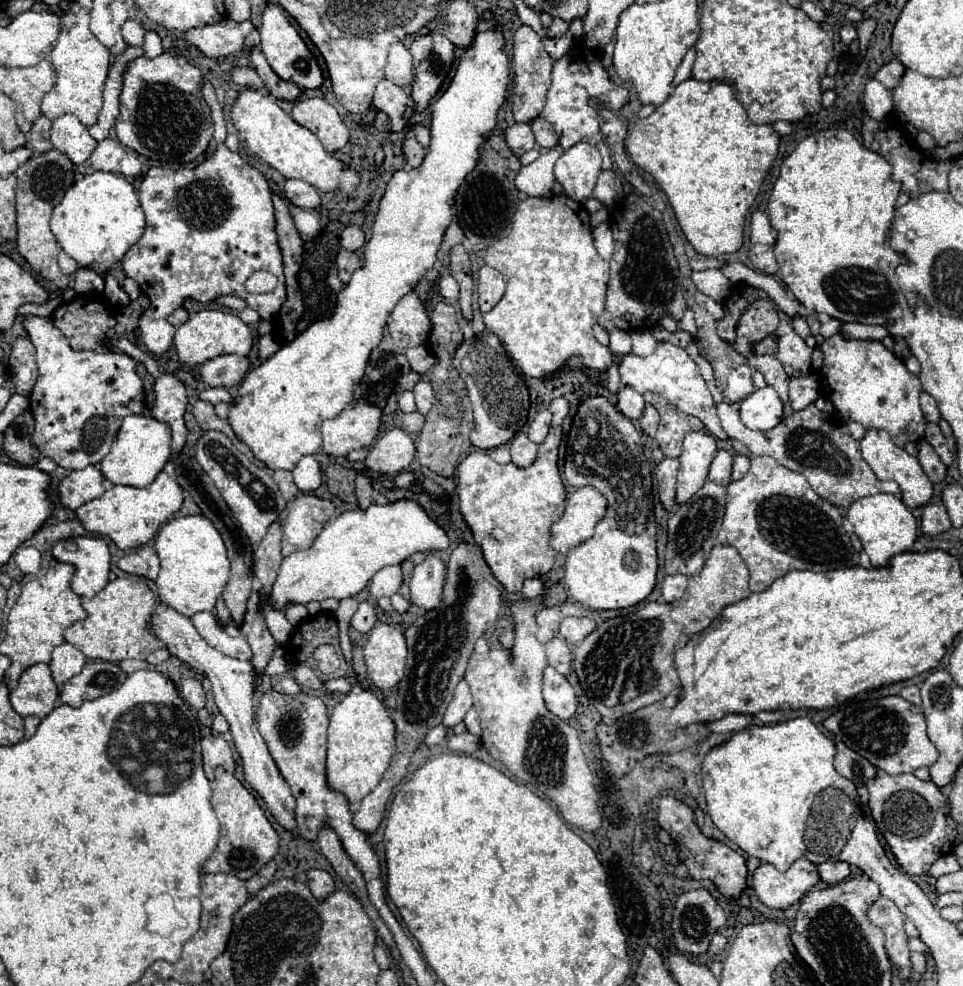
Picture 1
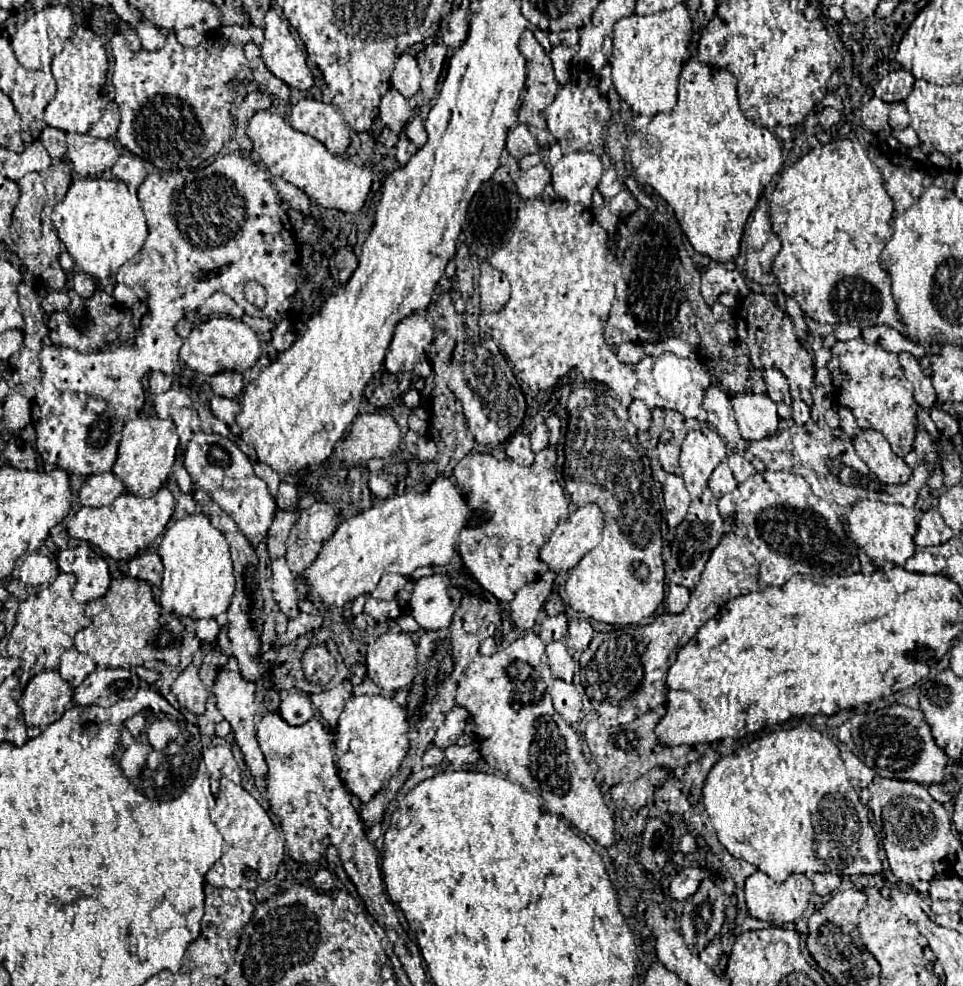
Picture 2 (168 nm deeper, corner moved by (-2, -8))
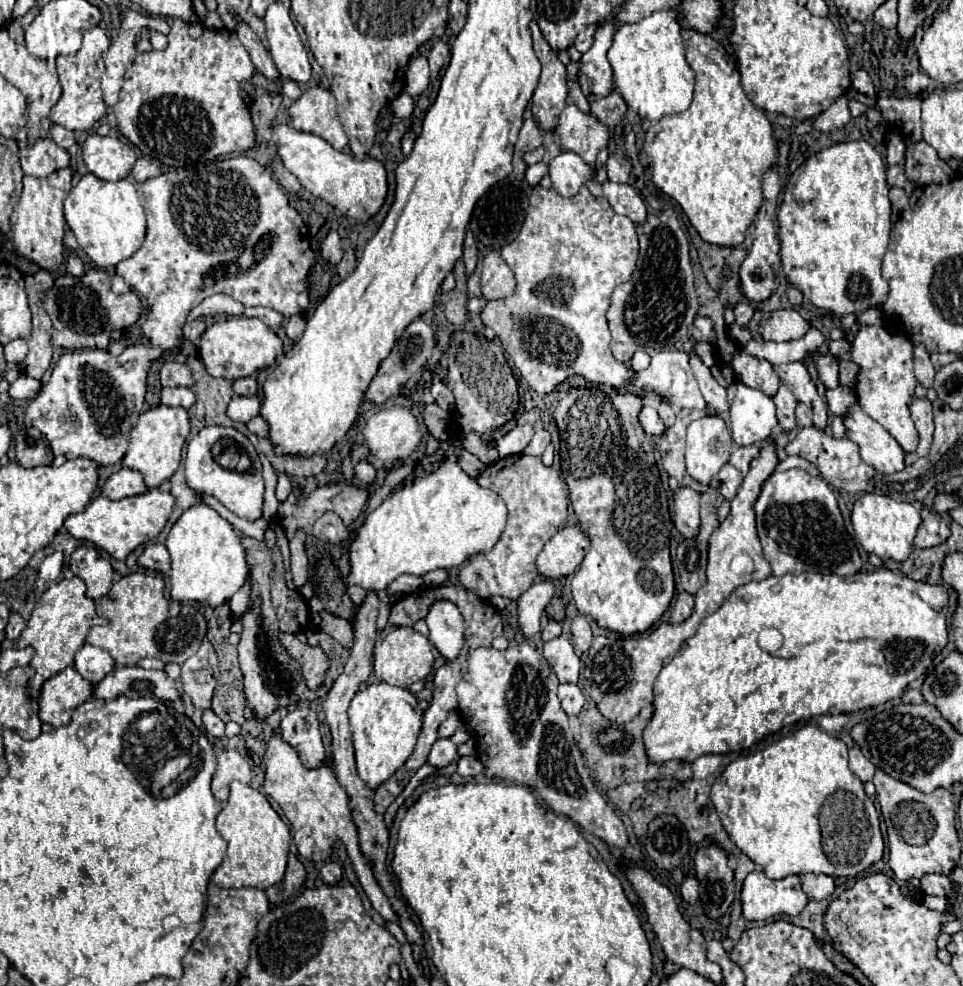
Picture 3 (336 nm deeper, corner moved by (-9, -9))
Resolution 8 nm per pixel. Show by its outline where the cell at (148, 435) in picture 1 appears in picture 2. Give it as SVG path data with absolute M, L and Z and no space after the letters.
M145 414L135 416L125 422L113 472L125 482L127 492L139 496L153 496L169 480L177 446L179 446L179 436L171 418L145 416Z

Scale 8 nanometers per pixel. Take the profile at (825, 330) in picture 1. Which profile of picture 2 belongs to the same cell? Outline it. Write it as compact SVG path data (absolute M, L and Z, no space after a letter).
M840 323L835 330L834 335L838 341L847 341L856 338L861 334L861 328L855 324Z

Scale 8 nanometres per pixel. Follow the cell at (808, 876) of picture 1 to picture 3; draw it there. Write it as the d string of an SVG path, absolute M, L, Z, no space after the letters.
M762 869L748 873L740 899L744 917L750 921L764 921L774 915L796 917L808 903L808 895L802 891L802 879L798 875L772 881Z

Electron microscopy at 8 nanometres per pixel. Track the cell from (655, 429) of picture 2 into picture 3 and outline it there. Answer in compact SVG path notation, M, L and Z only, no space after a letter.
M662 401L662 403L658 405L658 415L660 415L660 419L664 421L666 427L672 427L674 421L676 421L676 413L674 413L674 409L672 409L666 401Z

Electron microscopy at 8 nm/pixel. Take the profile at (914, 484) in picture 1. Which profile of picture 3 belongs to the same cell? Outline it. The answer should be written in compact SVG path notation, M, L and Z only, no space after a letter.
M860 405L850 409L850 417L844 419L844 425L846 437L860 447L860 455L866 465L888 475L906 467L904 451L898 441L878 421L870 419Z

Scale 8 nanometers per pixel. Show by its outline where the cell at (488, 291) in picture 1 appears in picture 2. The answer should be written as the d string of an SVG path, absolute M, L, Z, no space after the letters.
M491 264L481 266L477 288L479 288L481 312L493 312L509 300L509 282L505 274L495 270Z

